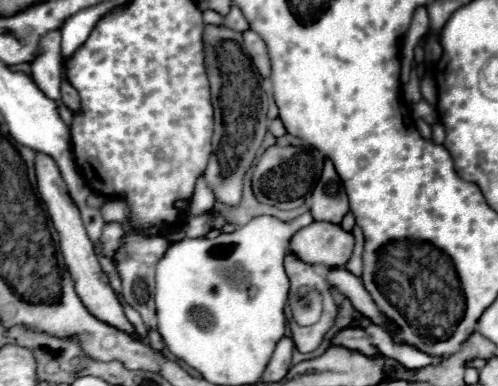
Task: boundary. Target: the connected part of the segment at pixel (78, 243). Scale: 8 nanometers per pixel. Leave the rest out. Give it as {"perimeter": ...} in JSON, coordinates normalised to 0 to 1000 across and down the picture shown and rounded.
{"perimeter":[[[72,399],[72,456],[76,456],[76,497],[80,497],[80,513],[96,534],[100,565],[108,575],[108,591],[120,606],[120,648],[129,658],[137,705],[141,705],[145,725],[149,725],[149,746],[153,746],[153,762],[161,767],[165,788],[197,829],[205,829],[213,839],[225,839],[229,850],[241,850],[241,860],[257,860],[269,881],[281,881],[277,865],[273,865],[273,855],[269,855],[269,845],[265,845],[265,834],[249,813],[249,798],[245,798],[233,756],[225,751],[225,741],[217,731],[217,715],[209,710],[209,699],[205,699],[193,658],[189,658],[185,627],[181,627],[181,617],[173,606],[173,591],[169,591],[169,580],[161,570],[161,549],[157,549],[153,528],[145,523],[145,513],[137,508],[133,477],[129,477],[129,466],[124,466],[124,456],[120,456],[120,446],[116,446],[116,435],[104,420],[100,404]]]}

